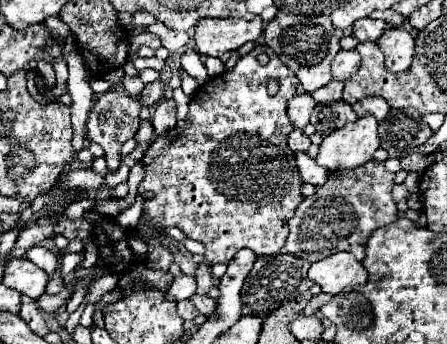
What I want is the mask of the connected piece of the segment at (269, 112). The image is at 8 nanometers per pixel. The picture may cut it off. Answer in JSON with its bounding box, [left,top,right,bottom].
[38,45,302,313]

